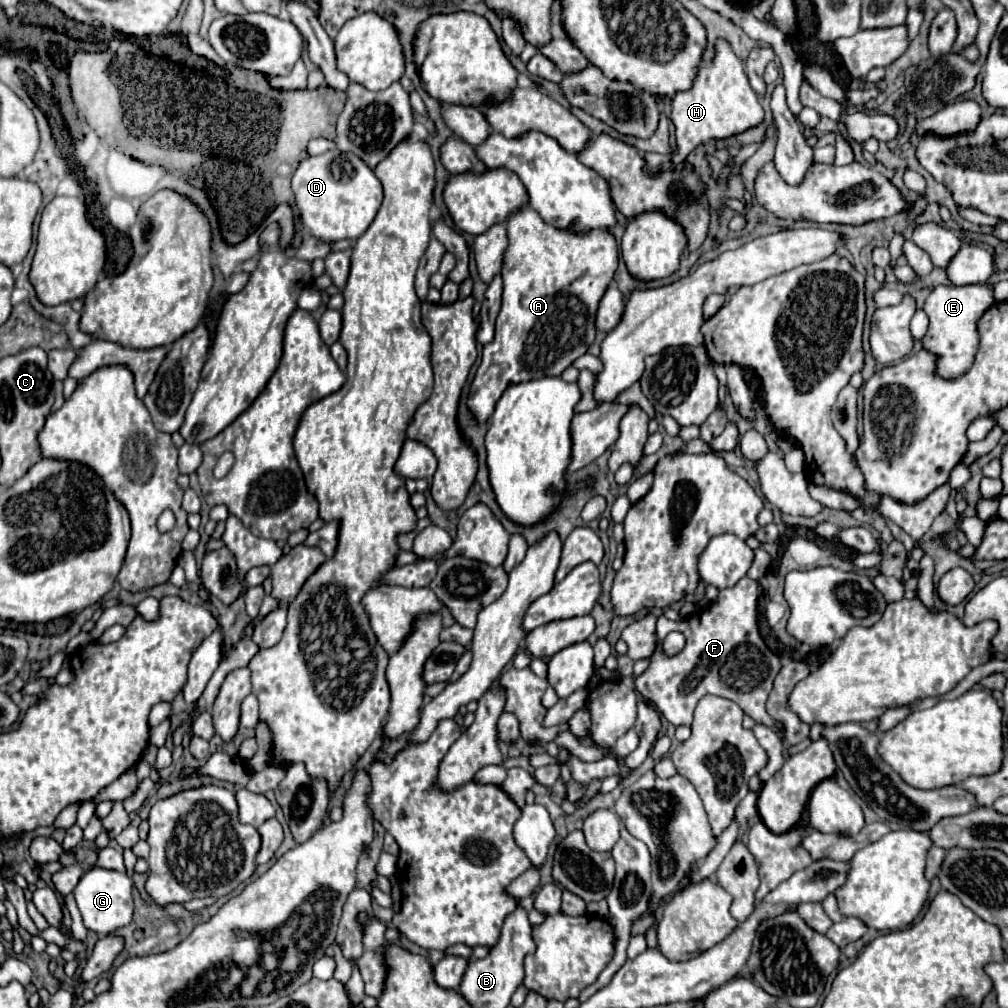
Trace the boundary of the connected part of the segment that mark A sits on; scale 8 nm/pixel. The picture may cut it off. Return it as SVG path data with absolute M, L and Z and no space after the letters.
M524 205L512 213L506 221L508 231L508 249L502 263L504 279L504 297L502 309L496 319L496 335L490 343L484 345L482 363L474 375L468 395L468 411L476 423L486 423L494 411L496 401L504 389L512 383L540 379L546 375L560 375L570 367L580 355L588 351L596 335L596 303L604 295L604 287L614 277L618 269L618 247L612 233L606 229L590 229L586 233L576 233L572 229L558 229L550 223L544 223L532 207Z

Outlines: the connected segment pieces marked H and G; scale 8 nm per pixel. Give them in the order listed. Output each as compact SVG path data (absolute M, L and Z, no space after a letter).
M716 39L714 57L710 65L700 65L692 87L688 91L678 91L672 97L670 119L675 126L677 150L672 157L672 163L677 166L686 161L688 155L702 145L702 141L724 139L734 133L746 131L752 125L758 125L764 119L762 105L758 95L748 83L744 73L744 63L734 55L732 47L726 39Z
M94 867L80 877L78 885L74 887L74 897L80 909L84 927L98 933L98 937L106 937L132 921L132 915L134 915L132 879L126 873Z

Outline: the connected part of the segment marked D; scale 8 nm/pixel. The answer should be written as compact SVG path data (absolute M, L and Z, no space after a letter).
M338 149L306 157L292 177L292 191L302 227L324 243L358 239L368 229L382 203L382 185L374 171L360 157Z

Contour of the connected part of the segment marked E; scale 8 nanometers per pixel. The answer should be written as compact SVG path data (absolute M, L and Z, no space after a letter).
M976 283L976 285L966 285L966 287L938 285L930 291L930 295L924 303L924 311L930 317L930 327L922 341L928 351L932 351L940 357L938 373L942 377L956 379L968 371L968 367L974 361L976 347L978 347L976 321L992 305L994 305L994 285L990 285L990 283Z

